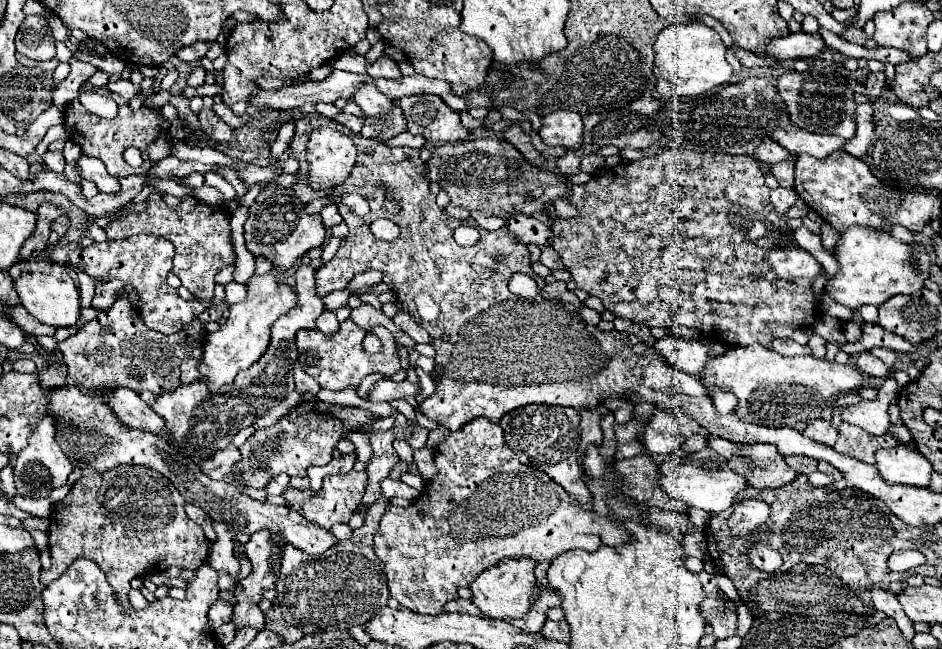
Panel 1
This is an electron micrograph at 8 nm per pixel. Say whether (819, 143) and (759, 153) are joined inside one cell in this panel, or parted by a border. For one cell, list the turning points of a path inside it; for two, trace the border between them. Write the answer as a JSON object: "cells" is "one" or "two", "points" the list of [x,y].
{"cells":"two","points":[[769,137],[769,139],[773,140],[773,143],[779,144],[781,147],[786,148],[786,150],[788,150],[790,154],[796,155],[797,157]]}

